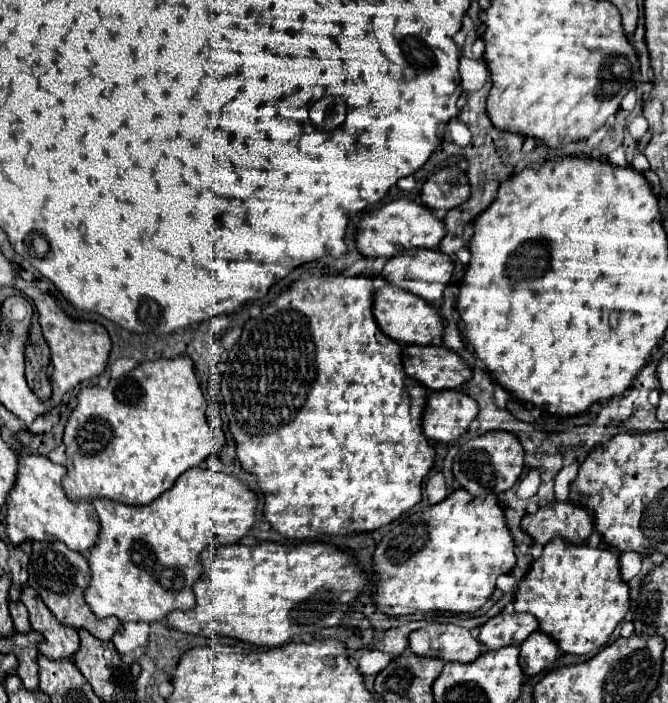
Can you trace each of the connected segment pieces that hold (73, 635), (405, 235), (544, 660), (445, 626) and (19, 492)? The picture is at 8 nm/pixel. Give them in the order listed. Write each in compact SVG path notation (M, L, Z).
M25 585L21 601L29 611L29 619L31 619L33 629L45 637L45 641L39 645L39 651L45 657L55 659L55 661L57 659L73 659L73 655L81 647L77 631L61 625L53 617L53 613L45 607L45 603L35 593L35 589Z
M397 199L383 207L371 209L363 215L359 223L357 249L365 257L395 257L401 251L409 251L415 247L433 249L445 237L445 223L433 215L433 211L425 209L425 205L411 199Z
M533 631L523 643L521 643L521 663L525 671L525 675L537 675L543 669L547 669L559 655L557 645L553 645L553 641L549 641L549 637L545 637L545 633L541 631Z
M431 623L409 635L409 649L425 657L469 663L481 655L481 643L469 629L453 623Z
M43 455L19 457L17 483L7 499L7 535L13 545L21 545L25 541L61 541L69 549L89 555L89 549L99 537L97 511L87 501L73 503L65 497L61 485L65 475L67 469L63 465L57 465Z

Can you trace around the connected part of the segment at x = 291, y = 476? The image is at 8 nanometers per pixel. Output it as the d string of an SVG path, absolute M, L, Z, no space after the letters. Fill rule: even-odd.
M305 271L287 291L283 291L273 303L269 303L259 317L249 317L243 325L241 339L227 351L225 371L221 375L221 393L225 401L225 413L229 419L229 431L237 441L237 457L245 471L257 475L261 493L265 495L265 519L275 531L289 539L315 539L317 535L349 535L353 531L373 531L399 515L409 511L421 501L423 477L431 471L435 461L435 449L421 431L421 417L425 411L427 389L413 381L401 367L401 345L381 333L373 317L375 277L367 275L341 275L341 273L311 273Z

